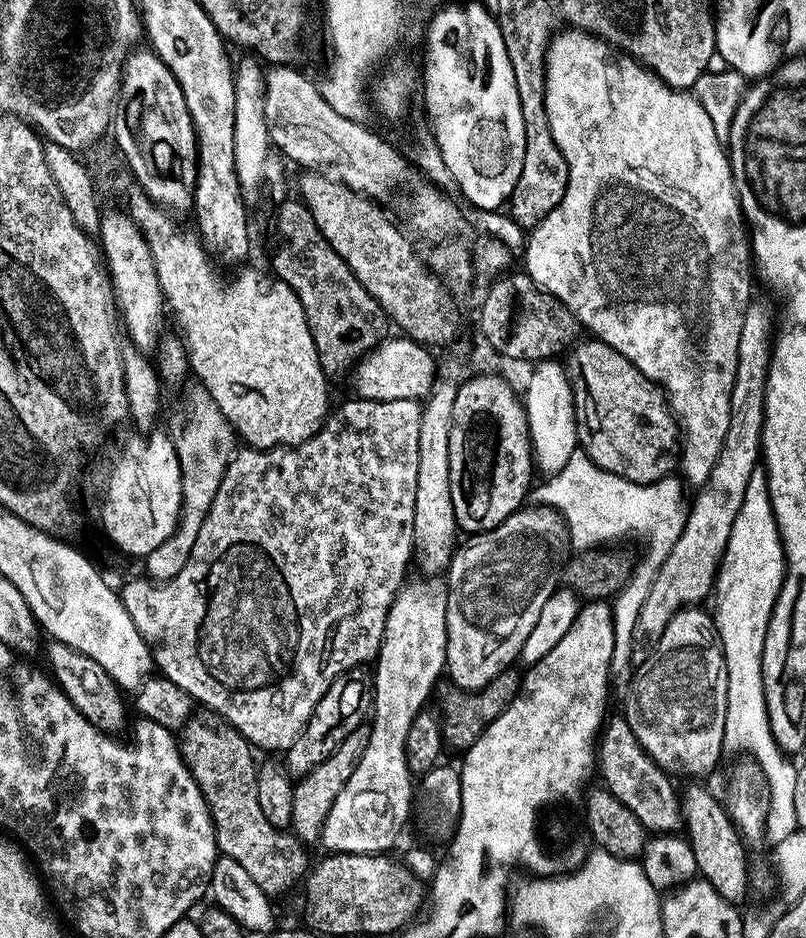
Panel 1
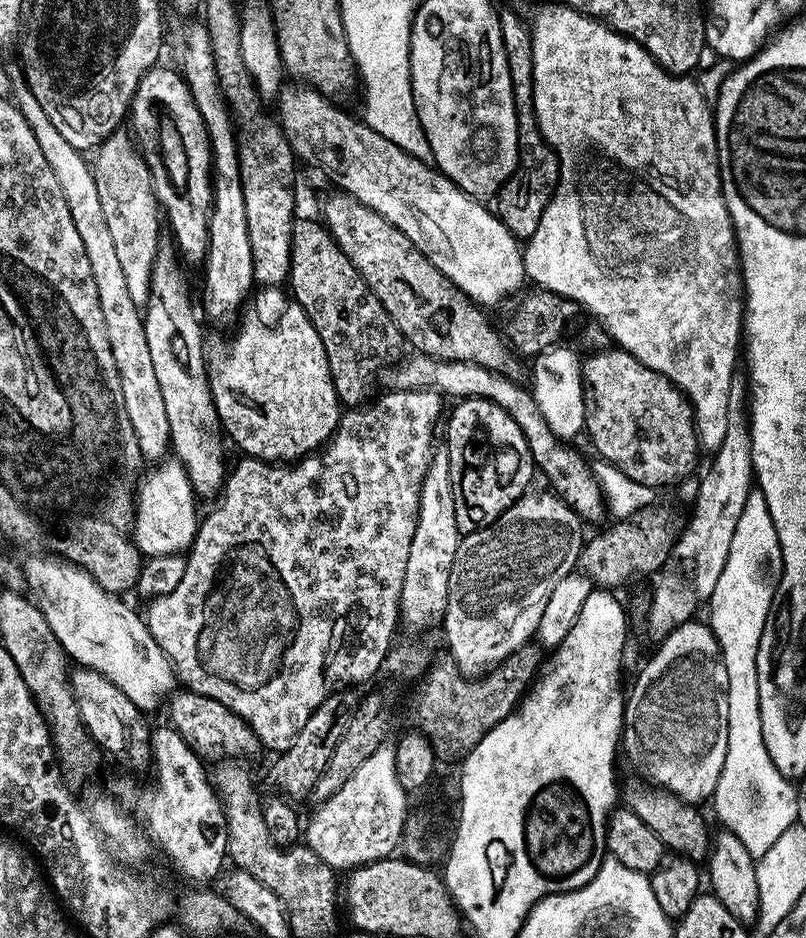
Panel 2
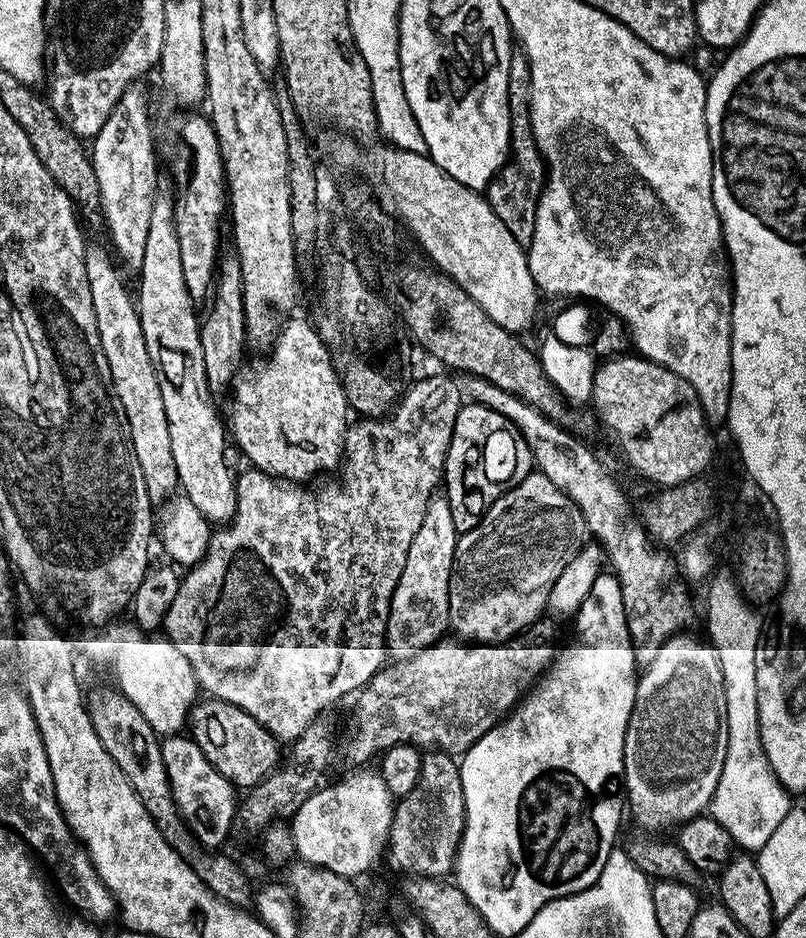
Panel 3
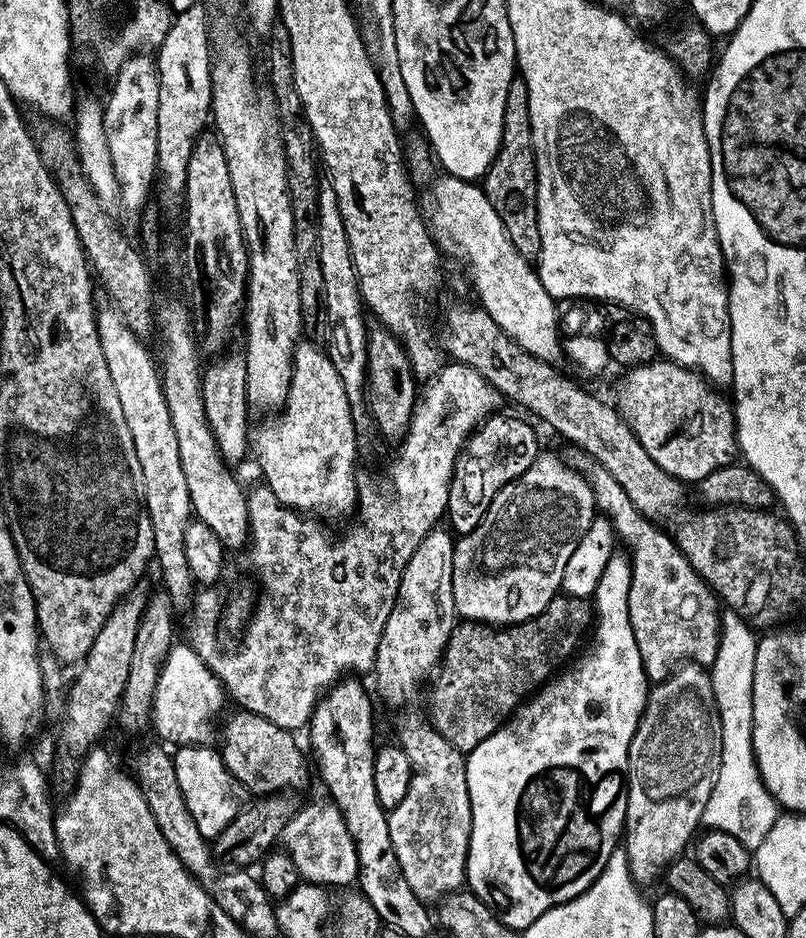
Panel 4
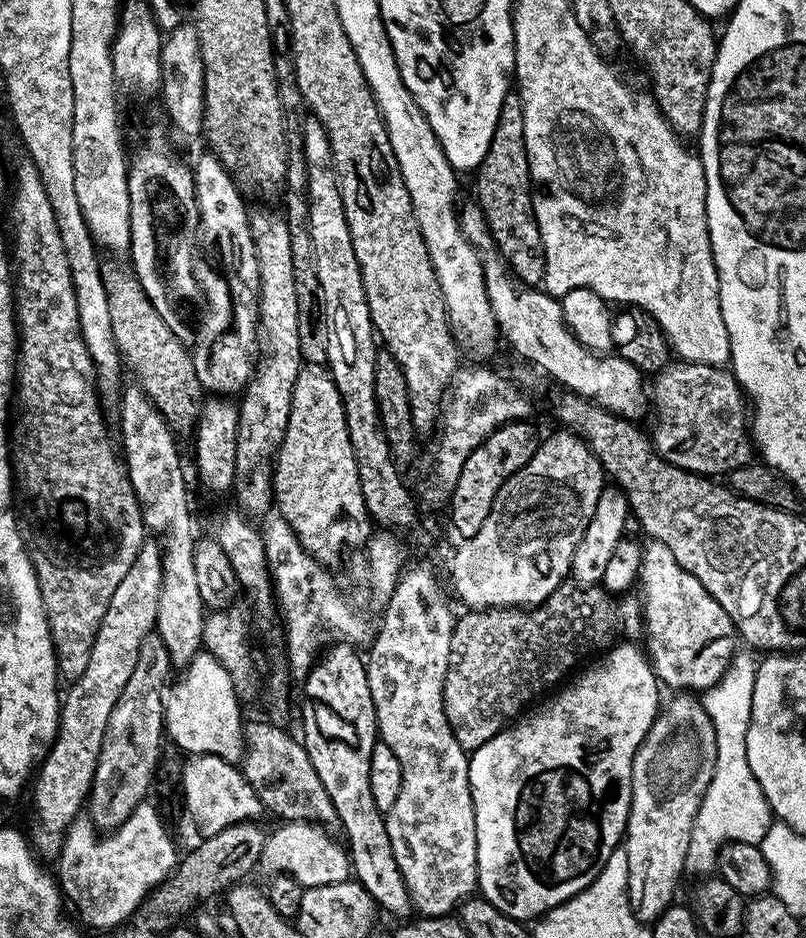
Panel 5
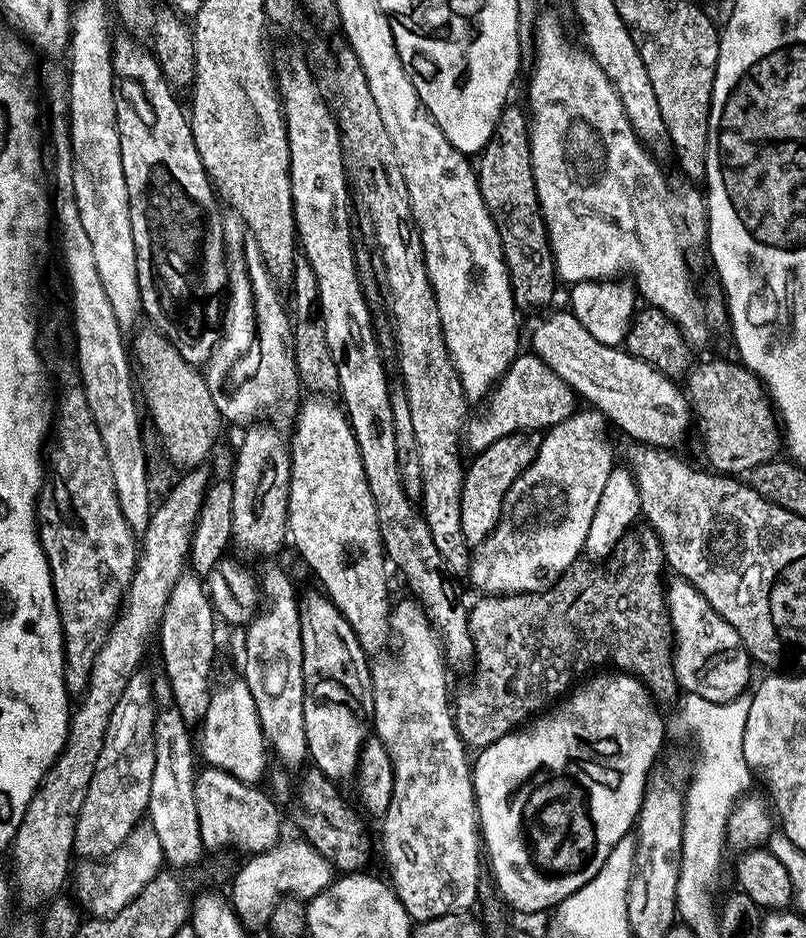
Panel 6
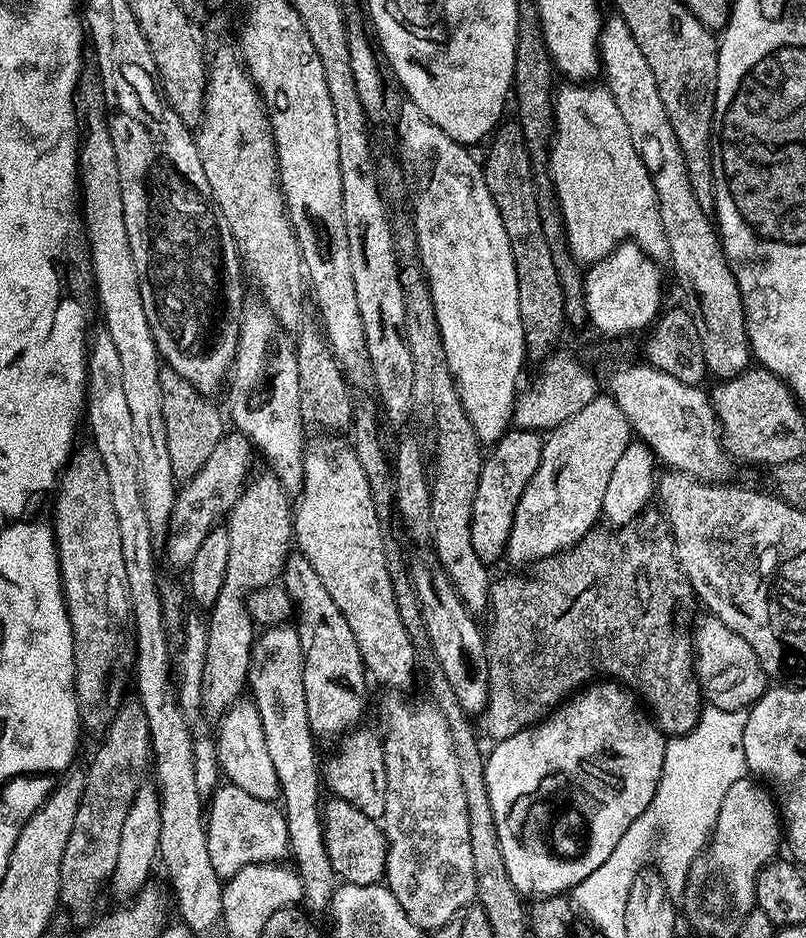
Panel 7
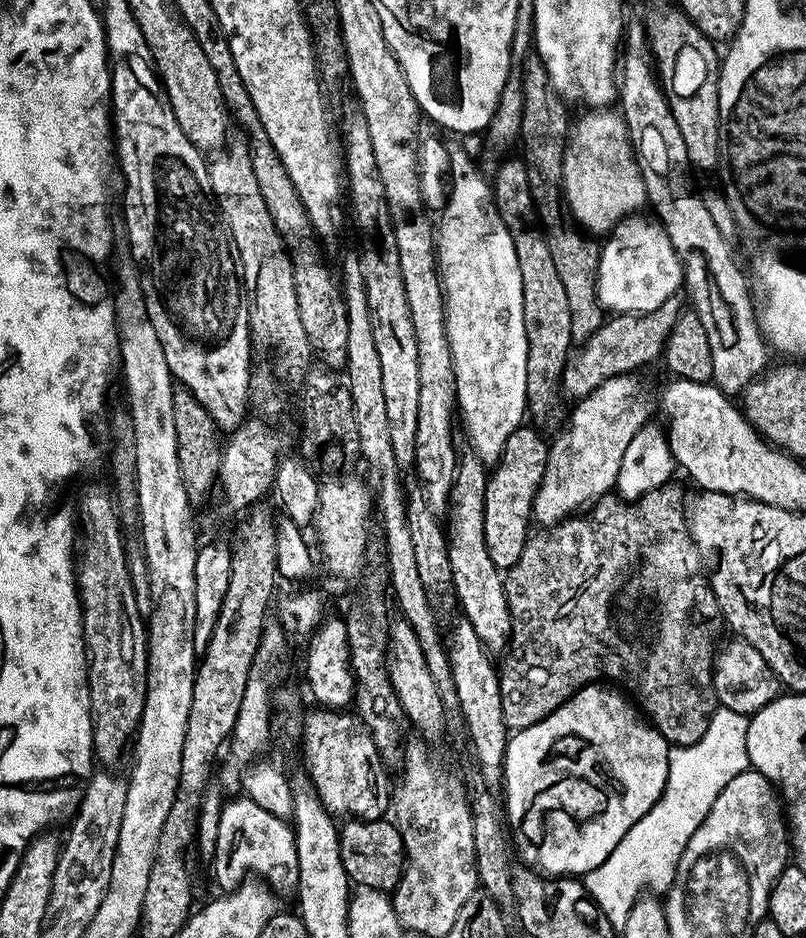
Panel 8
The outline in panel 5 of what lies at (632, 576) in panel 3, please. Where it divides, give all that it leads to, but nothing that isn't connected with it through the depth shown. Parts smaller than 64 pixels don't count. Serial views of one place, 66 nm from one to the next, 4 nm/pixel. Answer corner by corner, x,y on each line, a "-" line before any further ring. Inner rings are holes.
649,539
643,545
640,554
640,575
638,577
638,592
642,597
642,611
644,614
643,635
648,636
648,648
646,655
651,663
656,679
660,681
665,689
672,690
696,690
701,688
707,690
719,684
721,678
726,674
733,656
738,651
738,636
735,626
732,625
730,614
718,606
716,599
678,562
674,554
660,540

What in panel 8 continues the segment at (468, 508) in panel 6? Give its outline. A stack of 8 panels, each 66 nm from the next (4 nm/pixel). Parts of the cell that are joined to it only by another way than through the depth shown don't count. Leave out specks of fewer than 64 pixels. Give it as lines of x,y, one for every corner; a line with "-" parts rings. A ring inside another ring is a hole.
532,426
516,428
514,434
506,438
506,446
488,478
484,499
486,550
490,550
490,562
501,570
513,568
518,558
522,558
522,550
530,535
528,524
532,520
532,503
546,470
550,447
549,441
539,435
543,436

